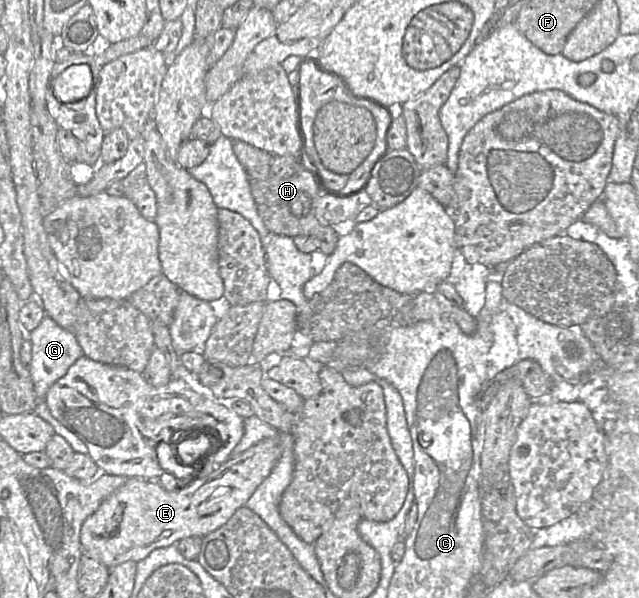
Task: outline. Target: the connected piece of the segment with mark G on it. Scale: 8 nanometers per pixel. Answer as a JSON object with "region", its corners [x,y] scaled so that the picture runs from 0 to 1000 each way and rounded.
{"region":[[[70,527],[59,547],[47,557],[42,557],[42,564],[50,575],[50,604],[45,612],[45,622],[58,662],[58,679],[53,691],[74,704],[85,716],[88,726],[102,732],[116,756],[138,759],[138,749],[133,741],[80,694],[70,672],[77,649],[105,624],[110,612],[114,610],[121,600],[131,594],[116,555],[97,548],[81,532]]]}

